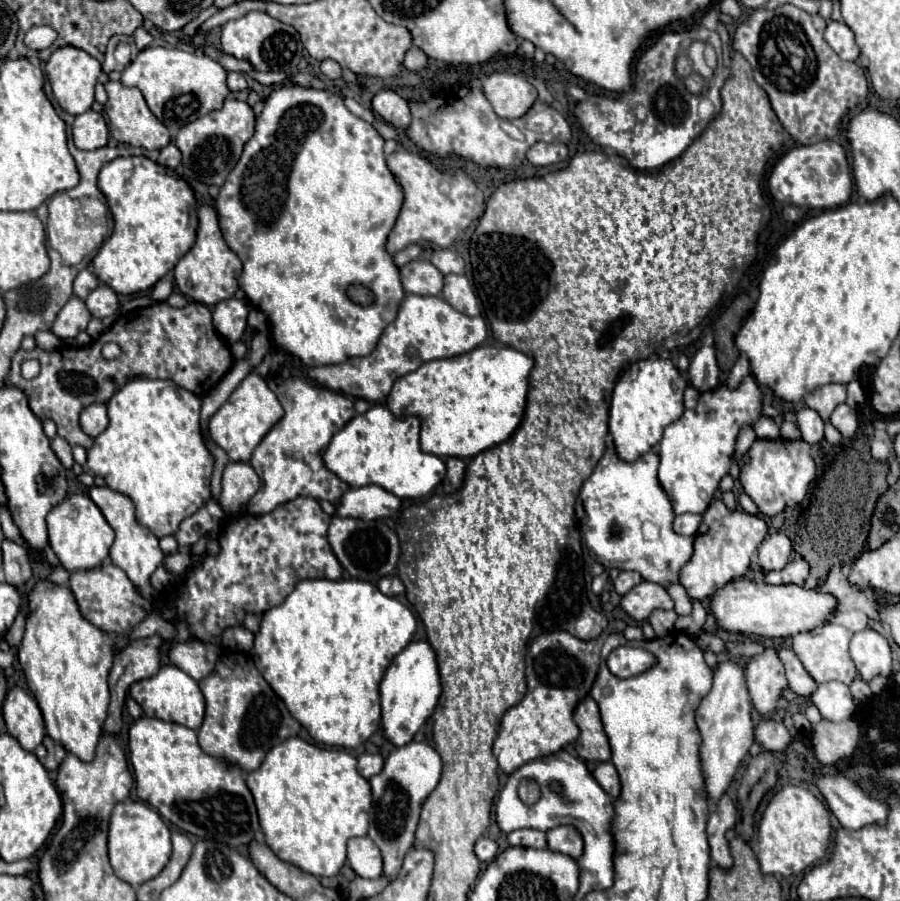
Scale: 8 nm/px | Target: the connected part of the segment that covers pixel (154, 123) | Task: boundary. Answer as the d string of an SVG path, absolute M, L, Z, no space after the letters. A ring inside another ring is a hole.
M108 81L106 83L106 93L108 93L108 101L104 105L106 115L110 119L110 135L116 141L134 145L134 147L144 147L148 151L152 149L164 149L170 143L170 135L168 129L152 115L152 111L148 109L140 89L136 87L124 87L120 81Z

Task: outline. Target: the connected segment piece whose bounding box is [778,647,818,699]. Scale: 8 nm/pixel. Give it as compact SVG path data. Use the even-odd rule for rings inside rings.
M778 649L778 657L780 657L780 661L784 663L784 669L786 669L786 677L788 677L788 687L798 695L798 697L802 697L802 699L808 699L814 691L816 691L816 687L818 687L818 683L808 675L808 671L804 669L804 665L802 665L802 661L796 657L796 653L792 651L792 649Z

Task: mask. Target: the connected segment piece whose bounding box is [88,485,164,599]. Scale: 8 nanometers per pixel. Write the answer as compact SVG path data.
M96 485L90 487L88 495L100 507L102 515L106 517L106 521L110 523L110 527L116 533L116 539L110 547L112 563L128 575L128 579L134 583L134 587L140 591L140 595L144 599L152 599L156 595L156 591L150 585L150 575L156 571L158 565L162 565L162 559L164 559L164 553L158 547L158 537L152 535L152 531L148 531L144 525L138 523L136 509L134 509L134 503L130 497L126 497L118 491L112 491L110 487L96 487Z

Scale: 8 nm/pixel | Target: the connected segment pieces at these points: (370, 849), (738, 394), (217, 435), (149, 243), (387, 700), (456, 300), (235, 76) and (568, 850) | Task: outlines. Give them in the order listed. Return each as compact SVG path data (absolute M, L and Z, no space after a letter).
M368 837L348 841L348 863L364 879L378 879L382 875L380 849Z
M752 375L744 377L738 389L728 389L726 383L720 383L716 391L708 391L700 395L696 409L684 411L682 417L670 423L664 429L664 437L660 441L660 469L658 479L664 487L674 513L704 513L712 503L720 479L730 471L734 445L738 439L738 431L744 425L752 425L760 415L762 393Z
M250 373L210 419L212 441L226 451L230 461L250 461L260 439L282 419L284 409L258 373Z
M118 157L106 163L98 175L98 189L108 201L114 219L114 231L92 259L94 275L112 291L122 295L150 291L156 281L174 269L180 255L184 255L184 251L188 251L188 247L192 247L196 241L196 199L192 189L184 179L178 179L174 171L160 167L148 157Z
M412 641L400 655L394 657L392 665L380 683L382 701L382 729L384 737L396 747L408 745L416 731L432 717L440 697L440 675L436 665L436 653L426 641Z
M446 275L442 297L452 307L456 307L460 313L466 313L466 315L478 315L480 313L476 295L474 295L474 291L472 291L472 287L464 275Z
M234 71L234 73L228 73L228 87L230 87L230 91L242 91L248 87L248 83L242 73Z
M560 825L548 831L548 849L578 859L582 855L582 835L572 825Z

